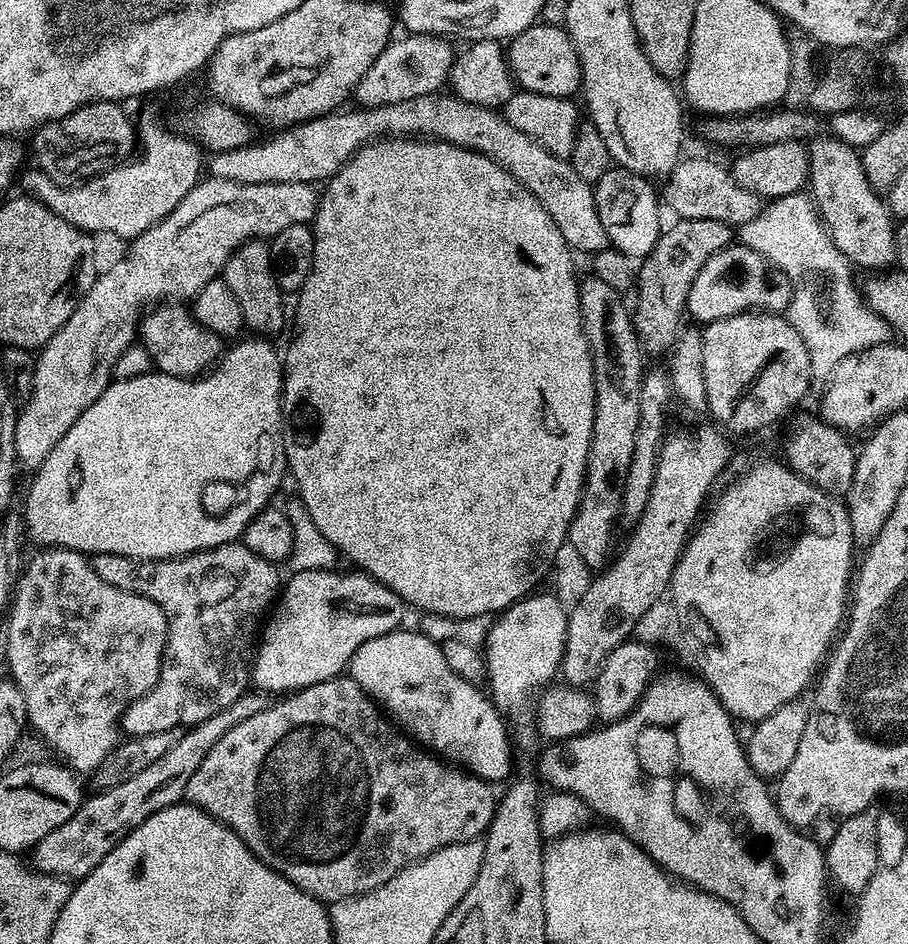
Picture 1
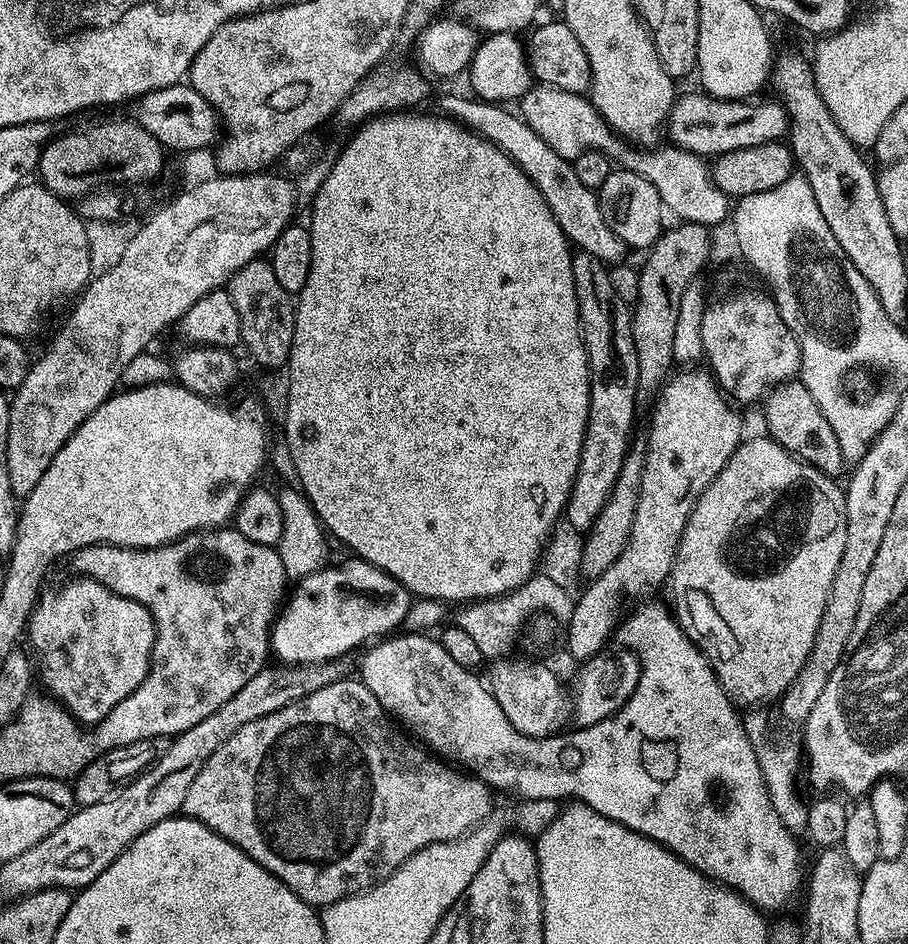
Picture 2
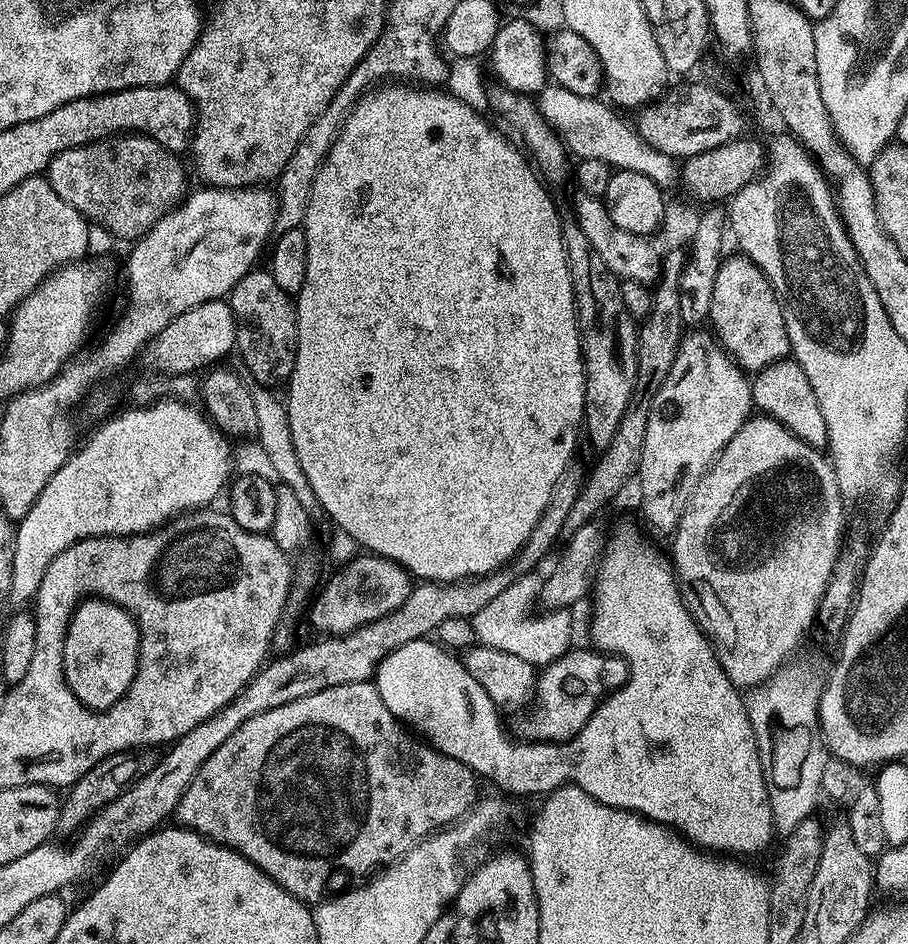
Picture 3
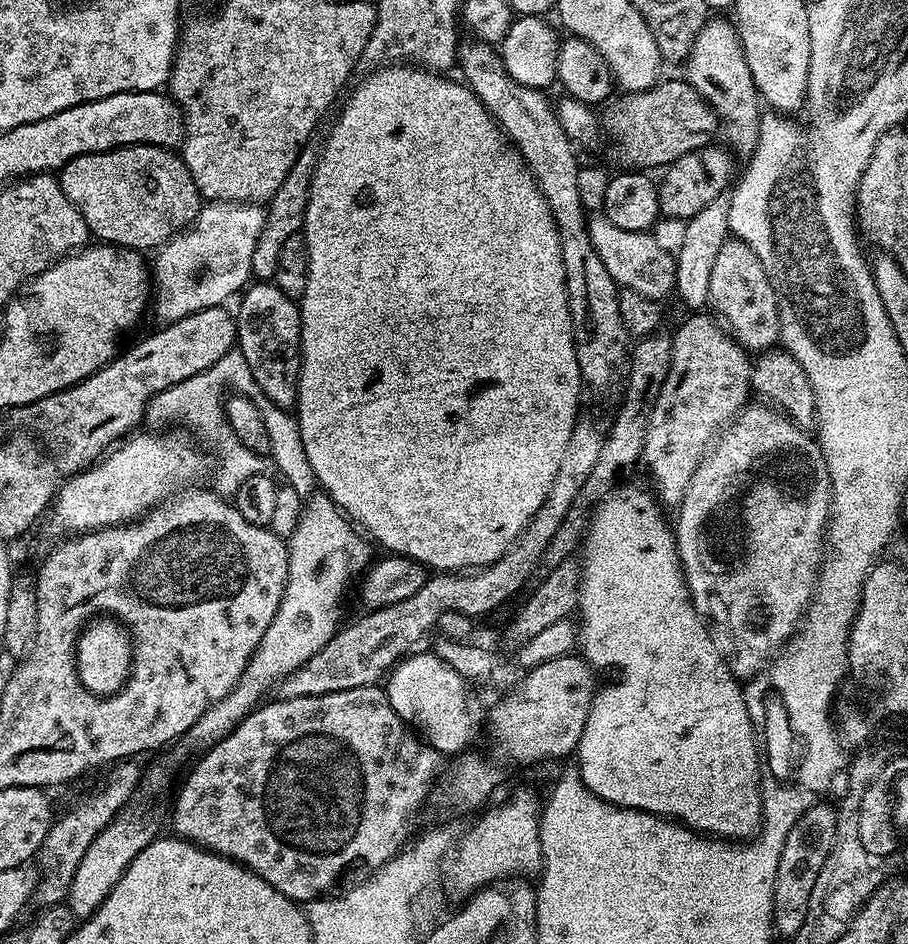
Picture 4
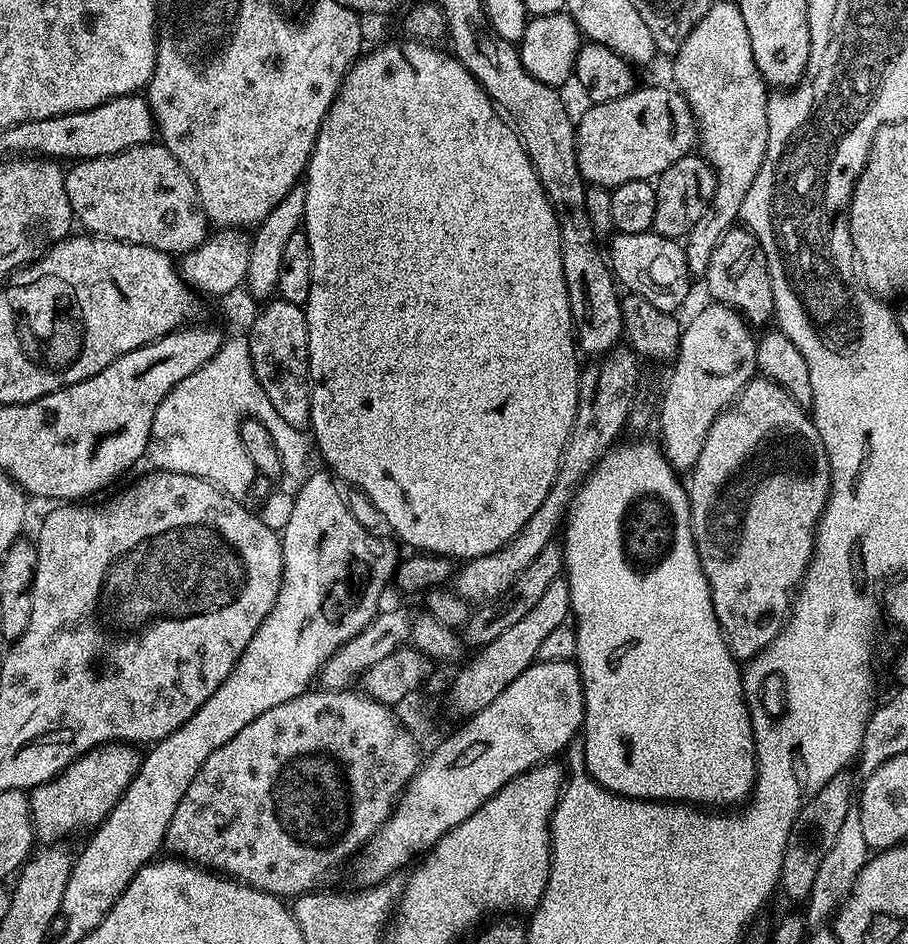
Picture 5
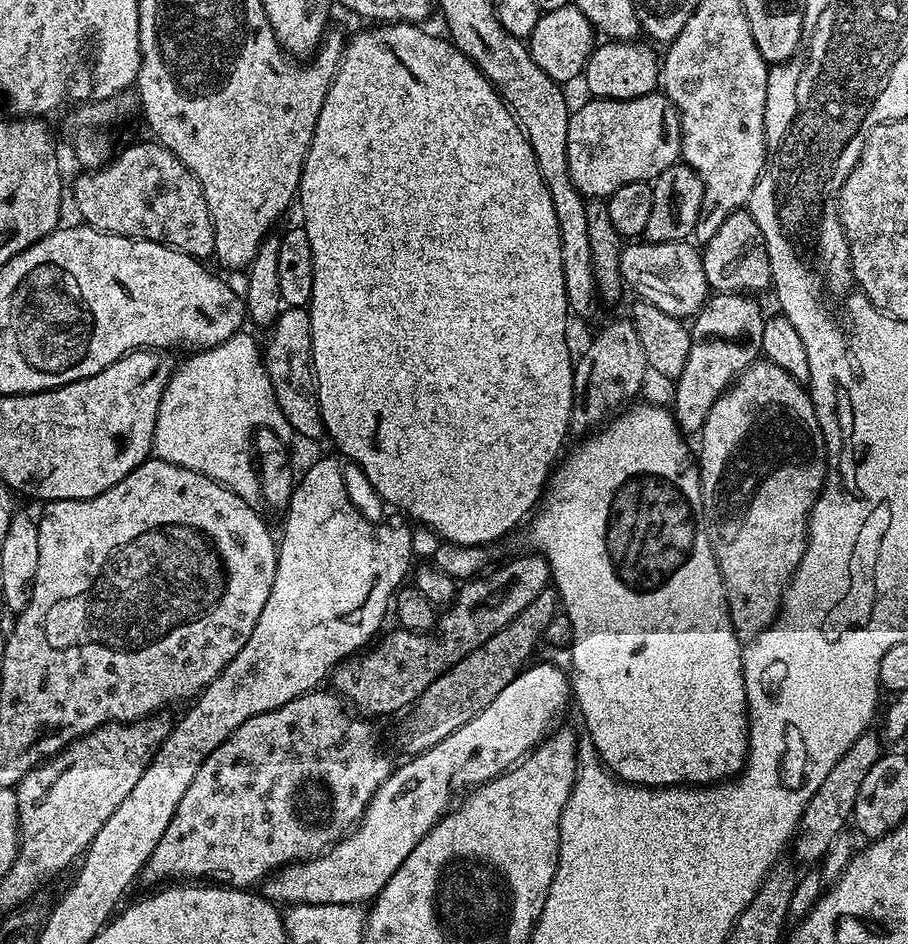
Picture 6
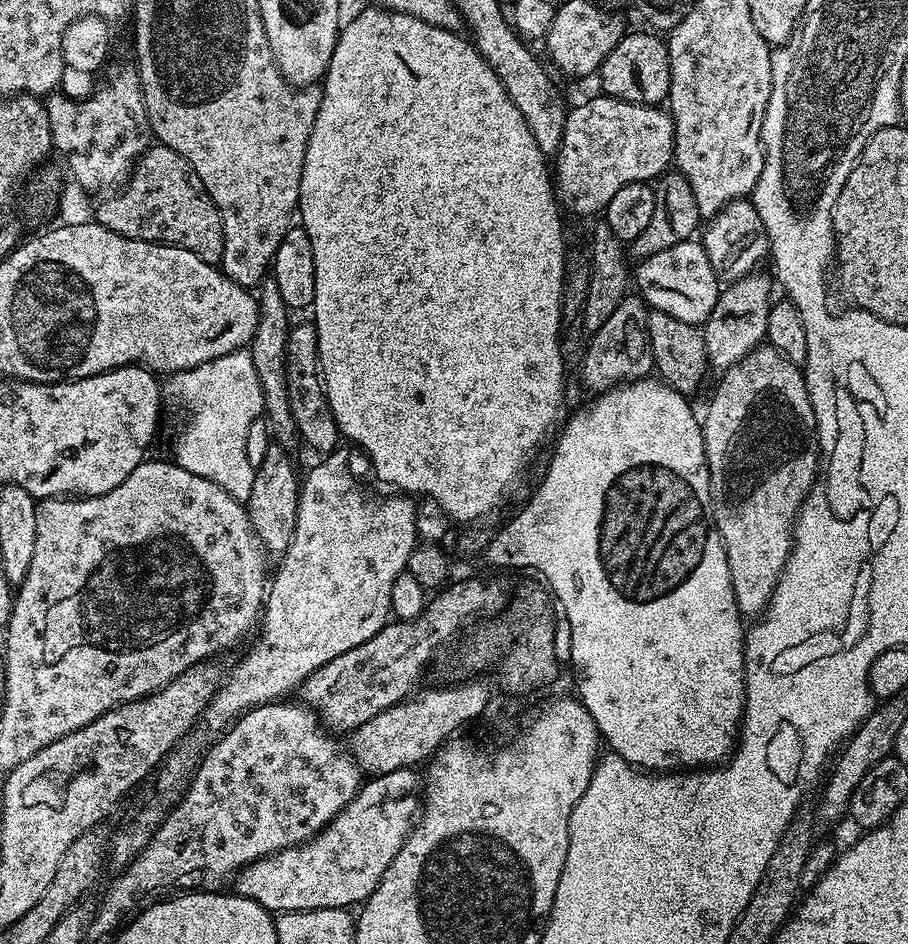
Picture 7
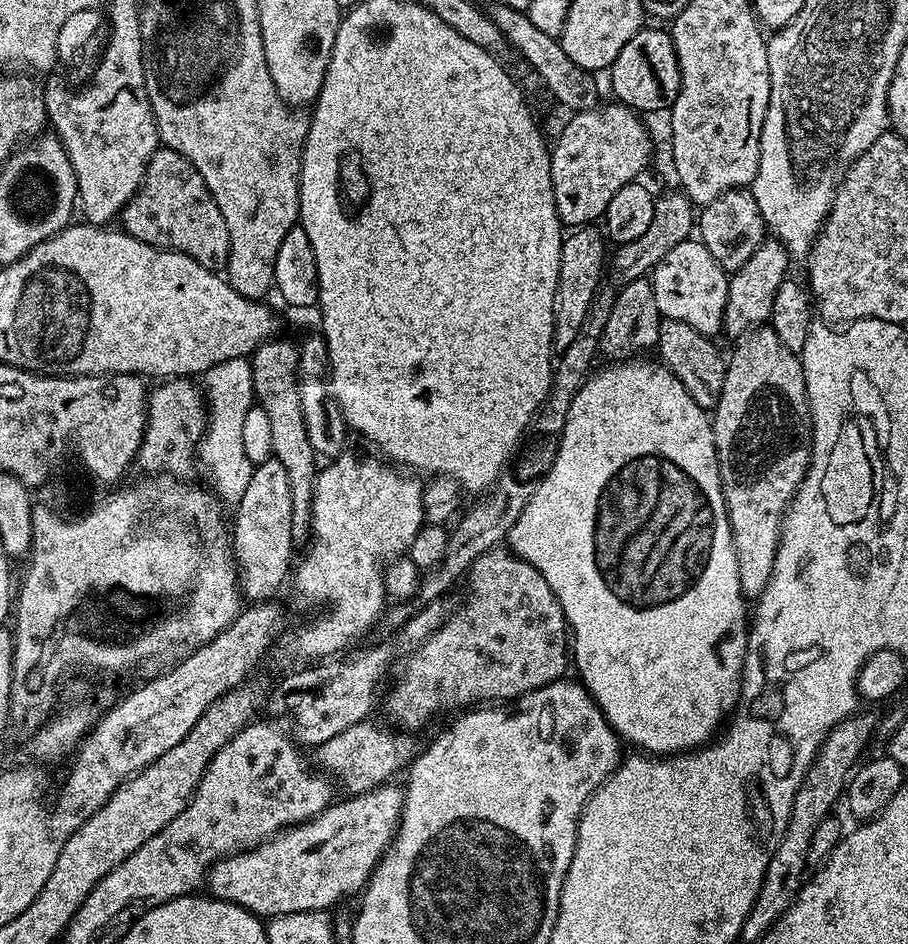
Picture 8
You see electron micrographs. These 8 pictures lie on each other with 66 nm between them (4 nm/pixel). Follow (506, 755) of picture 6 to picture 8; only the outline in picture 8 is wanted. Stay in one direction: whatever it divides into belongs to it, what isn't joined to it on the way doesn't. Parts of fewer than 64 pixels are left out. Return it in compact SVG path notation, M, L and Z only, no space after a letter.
M392 782L377 784L376 787L371 788L369 792L363 792L351 798L343 798L344 800L337 799L328 805L326 811L318 814L312 820L307 820L305 824L296 824L292 828L285 828L283 832L276 833L275 836L271 836L268 840L262 841L258 846L242 852L234 852L231 856L217 860L206 877L207 891L211 893L215 899L225 900L231 904L242 906L261 918L271 918L281 916L282 914L290 914L291 912L323 912L325 910L332 910L332 907L334 907L343 896L352 896L356 891L357 895L357 893L367 885L373 870L378 866L378 862L382 857L384 857L384 851L390 847L392 837L396 835L396 827L400 824L400 812L404 809L404 793L399 787L396 789L394 785L395 783Z

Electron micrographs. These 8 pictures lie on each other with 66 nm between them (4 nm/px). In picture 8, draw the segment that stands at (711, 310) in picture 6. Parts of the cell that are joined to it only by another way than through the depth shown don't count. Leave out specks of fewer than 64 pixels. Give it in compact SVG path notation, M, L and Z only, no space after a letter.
M766 238L742 262L740 268L735 269L728 277L728 297L726 298L726 310L724 311L725 333L729 332L732 338L739 338L752 329L761 327L771 317L774 306L774 294L778 294L778 286L789 275L788 263L790 257L788 249L775 238Z

